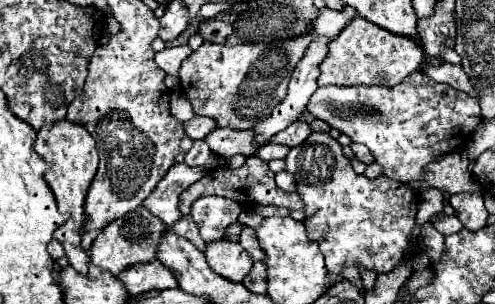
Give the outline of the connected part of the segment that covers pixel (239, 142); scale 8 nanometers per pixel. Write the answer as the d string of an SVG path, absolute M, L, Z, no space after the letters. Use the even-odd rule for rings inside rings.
M214 128L210 134L204 136L204 142L208 142L210 150L220 154L222 158L230 158L234 154L252 156L258 148L254 144L254 134L248 134L248 130Z

